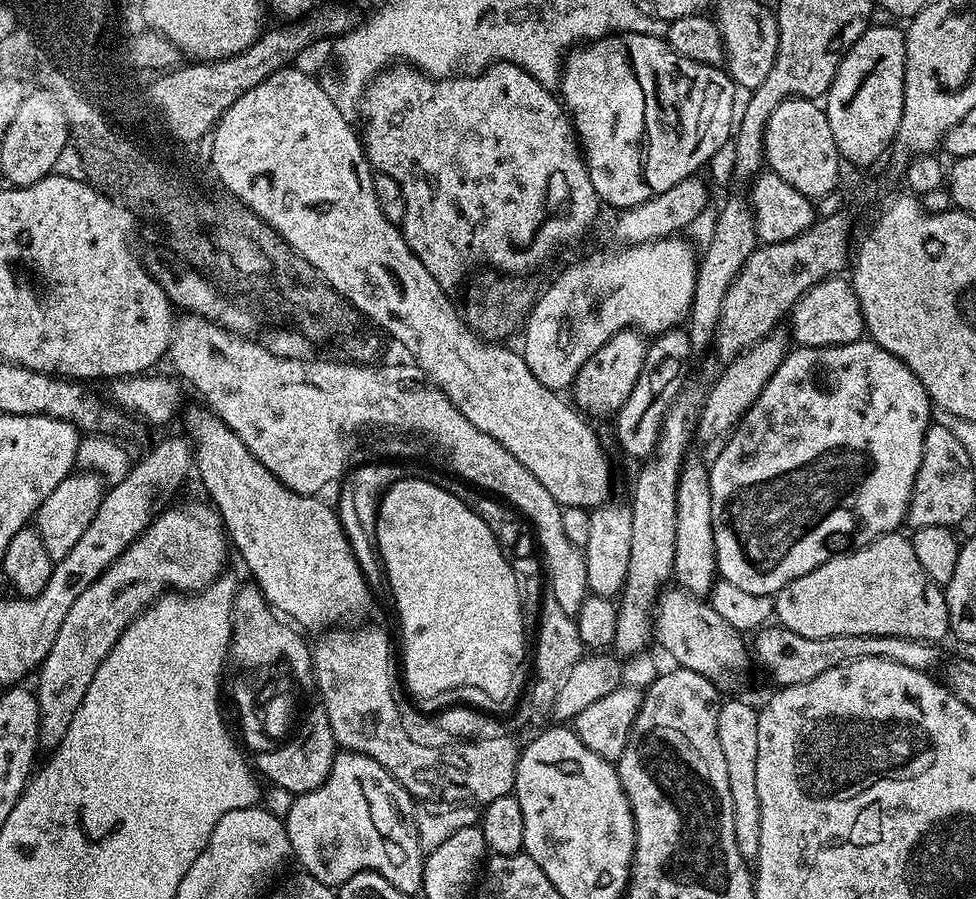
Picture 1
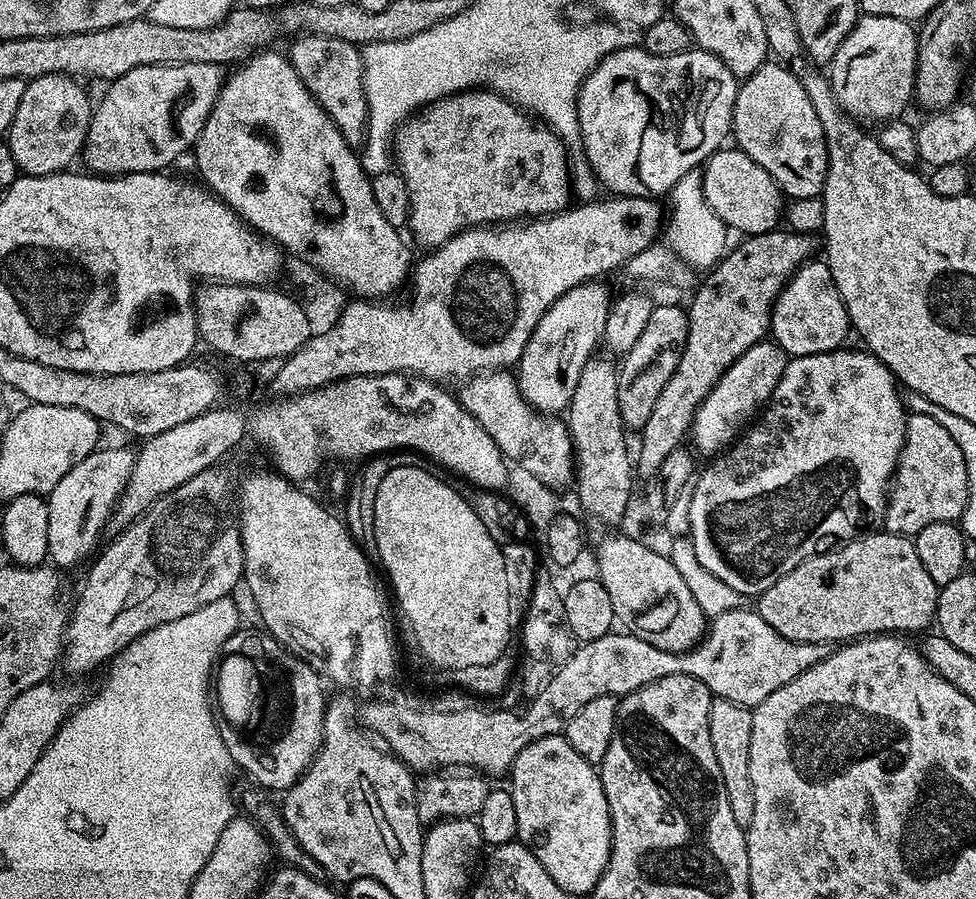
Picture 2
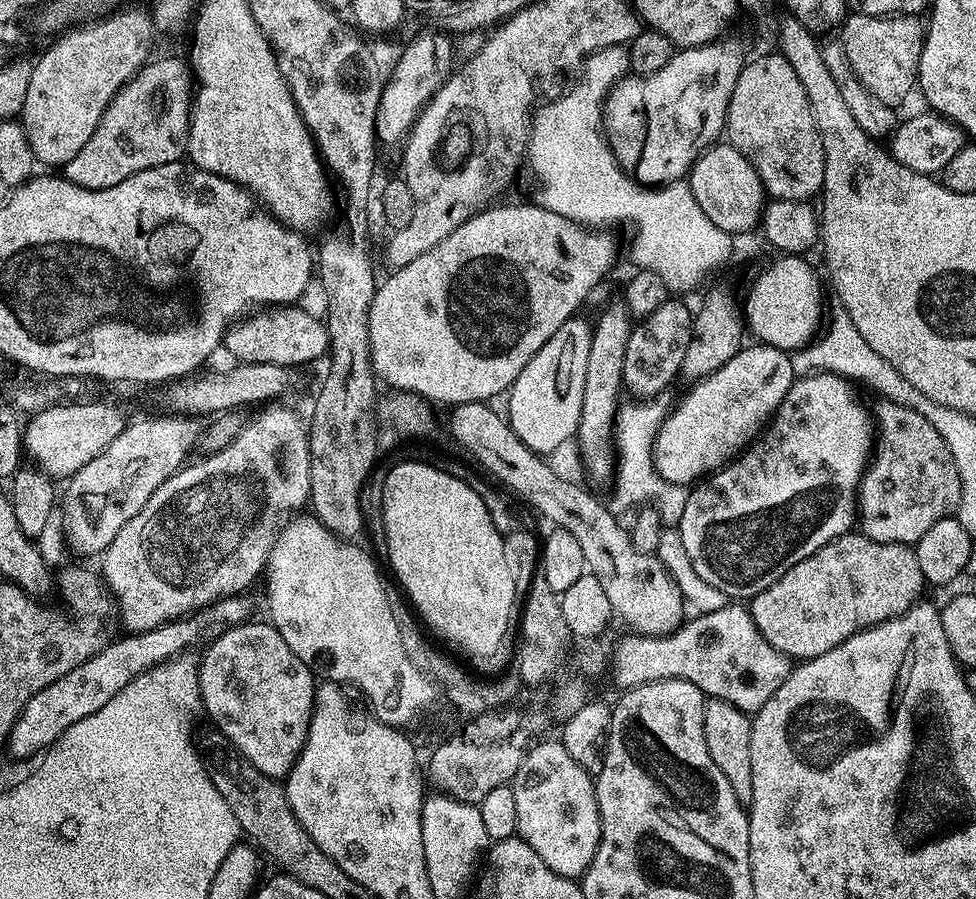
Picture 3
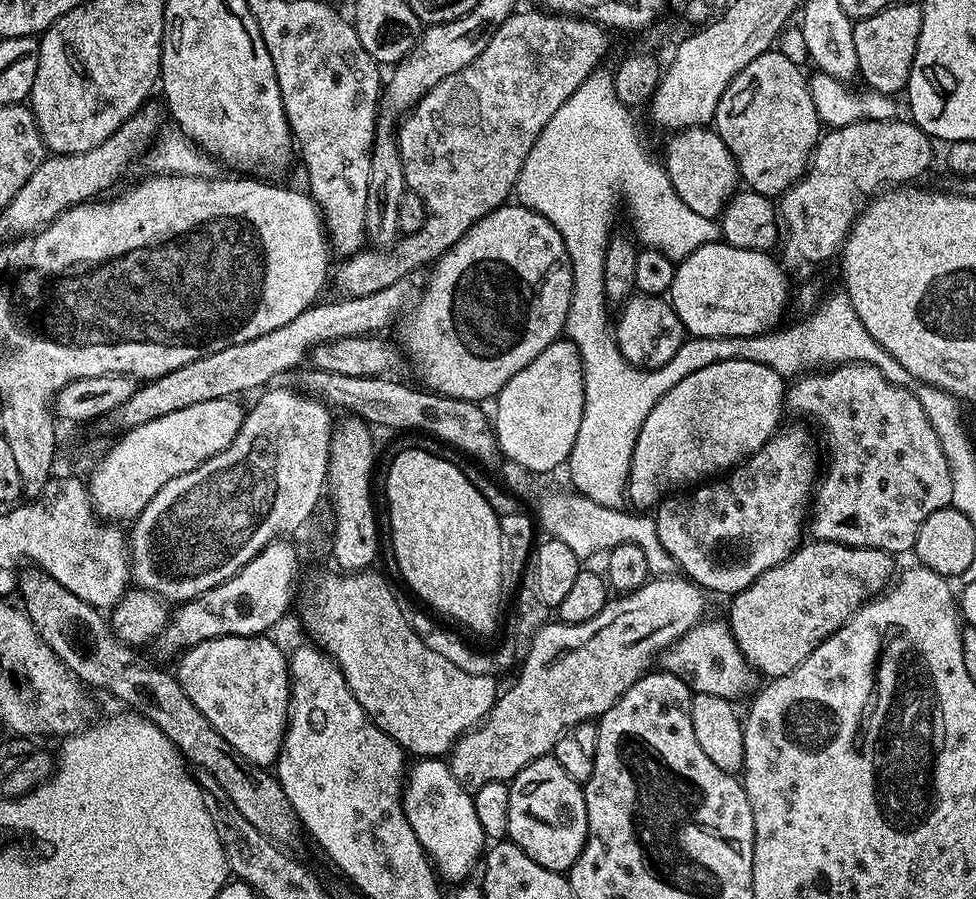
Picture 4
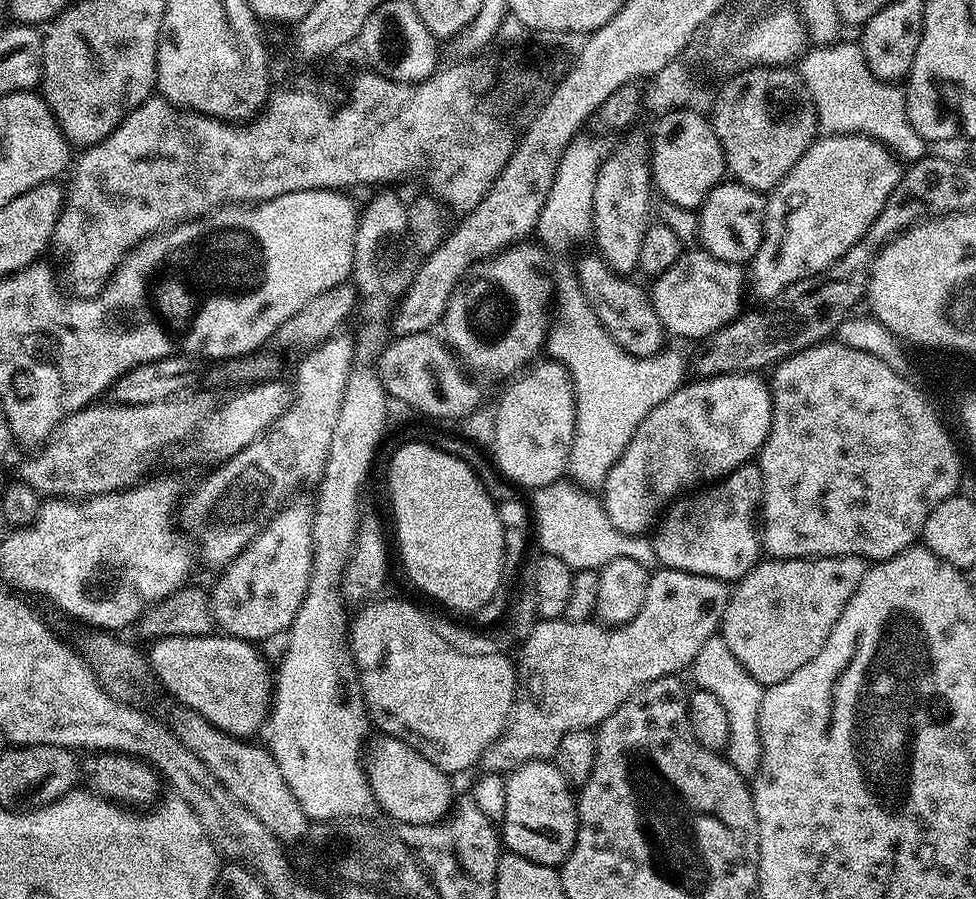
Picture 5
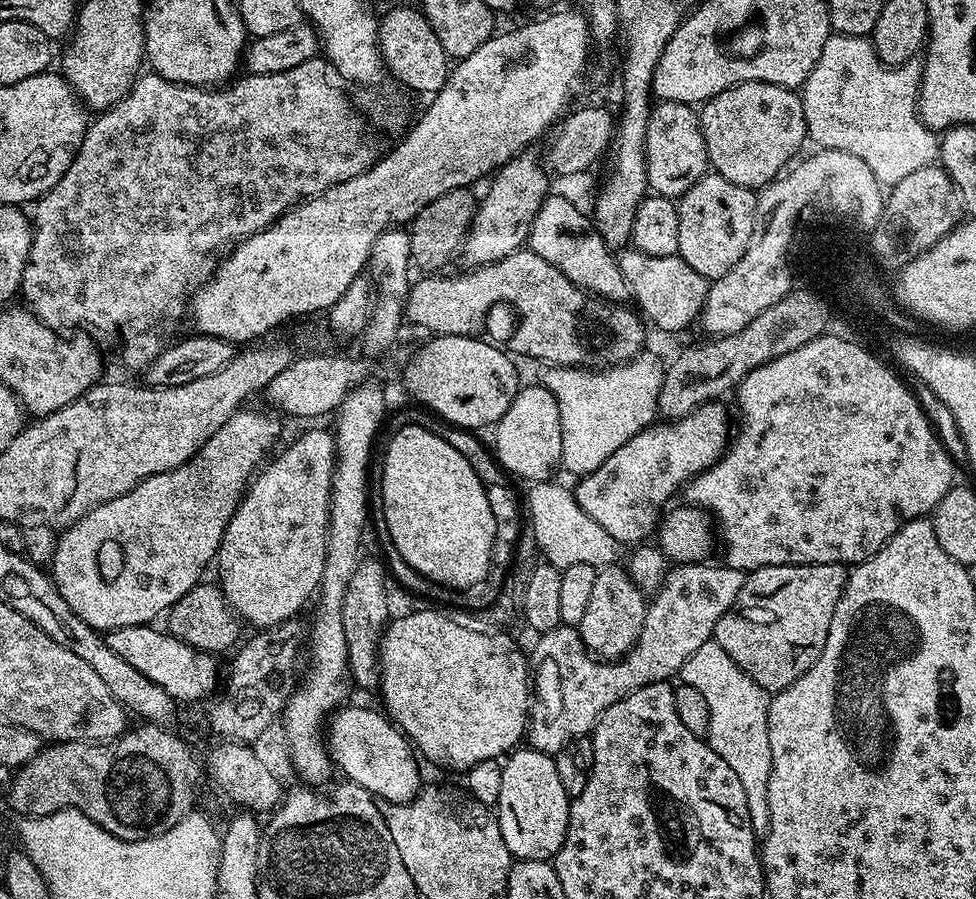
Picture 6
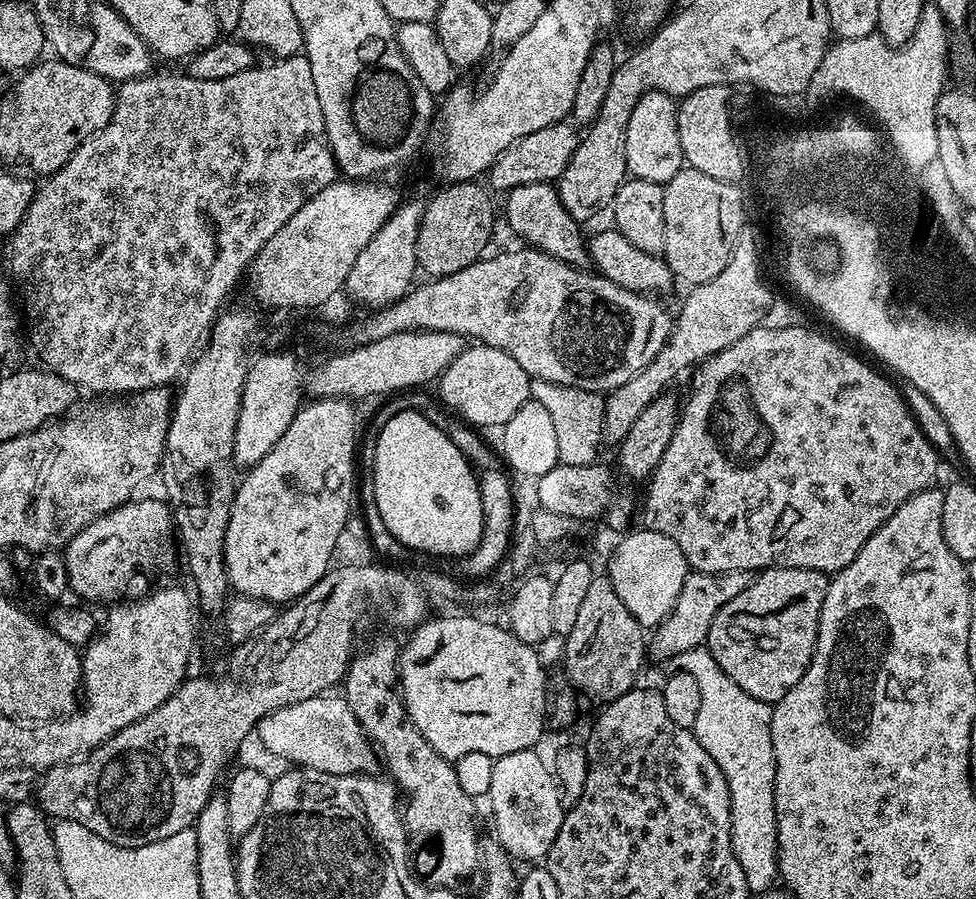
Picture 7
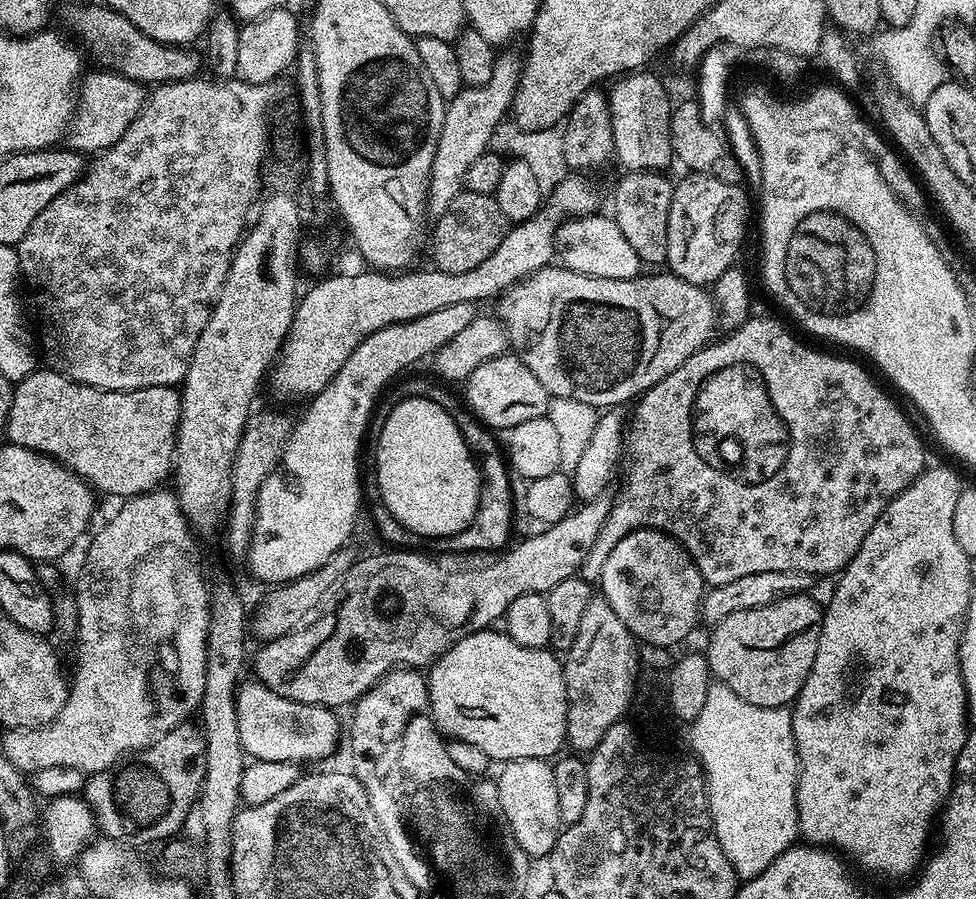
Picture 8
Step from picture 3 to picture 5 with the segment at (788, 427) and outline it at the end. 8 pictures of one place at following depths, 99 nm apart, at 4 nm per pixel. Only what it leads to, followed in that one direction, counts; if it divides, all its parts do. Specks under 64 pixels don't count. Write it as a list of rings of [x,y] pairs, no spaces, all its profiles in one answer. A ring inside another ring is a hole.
[[[755,463],[743,464],[711,486],[701,487],[677,499],[661,515],[651,542],[663,567],[702,574],[725,582],[742,579],[762,556],[758,509],[764,481]]]

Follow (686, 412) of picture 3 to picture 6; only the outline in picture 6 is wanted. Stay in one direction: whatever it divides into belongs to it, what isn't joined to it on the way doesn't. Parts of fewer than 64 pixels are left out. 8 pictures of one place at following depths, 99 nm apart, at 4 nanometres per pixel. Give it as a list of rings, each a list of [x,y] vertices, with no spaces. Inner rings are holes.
[[[720,402],[701,404],[700,407],[686,414],[680,420],[667,422],[653,422],[647,428],[630,438],[598,470],[594,470],[589,476],[579,477],[580,484],[574,488],[578,506],[582,508],[594,521],[602,526],[610,536],[617,540],[621,546],[640,546],[645,543],[648,535],[657,531],[662,519],[662,513],[669,507],[668,499],[679,493],[693,480],[699,472],[704,472],[709,466],[716,463],[724,455],[725,448],[730,443],[730,431],[728,432],[728,412]]]

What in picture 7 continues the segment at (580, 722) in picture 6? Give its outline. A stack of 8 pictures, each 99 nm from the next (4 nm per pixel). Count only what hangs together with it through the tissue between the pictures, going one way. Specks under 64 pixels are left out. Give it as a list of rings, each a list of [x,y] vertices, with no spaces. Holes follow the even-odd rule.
[[[693,571],[687,578],[678,596],[676,608],[671,615],[656,626],[650,636],[650,656],[656,660],[671,661],[673,656],[686,654],[686,650],[701,647],[707,641],[708,631],[714,622],[714,614],[726,606],[738,594],[742,594],[753,582],[754,576],[750,572],[723,572],[715,576],[709,572]]]

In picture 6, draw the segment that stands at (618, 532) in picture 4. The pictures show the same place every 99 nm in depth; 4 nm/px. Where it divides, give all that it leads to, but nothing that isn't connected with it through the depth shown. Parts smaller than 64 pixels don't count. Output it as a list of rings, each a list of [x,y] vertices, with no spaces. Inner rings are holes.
[[[554,480],[537,481],[529,488],[528,500],[526,496],[526,508],[530,510],[528,523],[534,528],[537,546],[547,563],[562,570],[575,563],[601,568],[617,561],[615,559],[622,552],[621,544],[578,506],[575,493],[570,488],[556,484]]]

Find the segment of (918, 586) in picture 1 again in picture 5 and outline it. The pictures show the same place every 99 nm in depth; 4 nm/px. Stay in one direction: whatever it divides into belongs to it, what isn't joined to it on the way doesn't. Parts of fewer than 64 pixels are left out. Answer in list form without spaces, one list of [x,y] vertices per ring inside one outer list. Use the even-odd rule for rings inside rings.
[[[813,556],[803,560],[764,558],[757,562],[742,579],[735,581],[728,605],[720,619],[719,635],[723,636],[730,654],[746,666],[746,670],[759,684],[771,686],[790,678],[794,670],[806,666],[810,658],[822,650],[834,622],[842,614],[846,602],[858,590],[866,571],[861,556]]]

